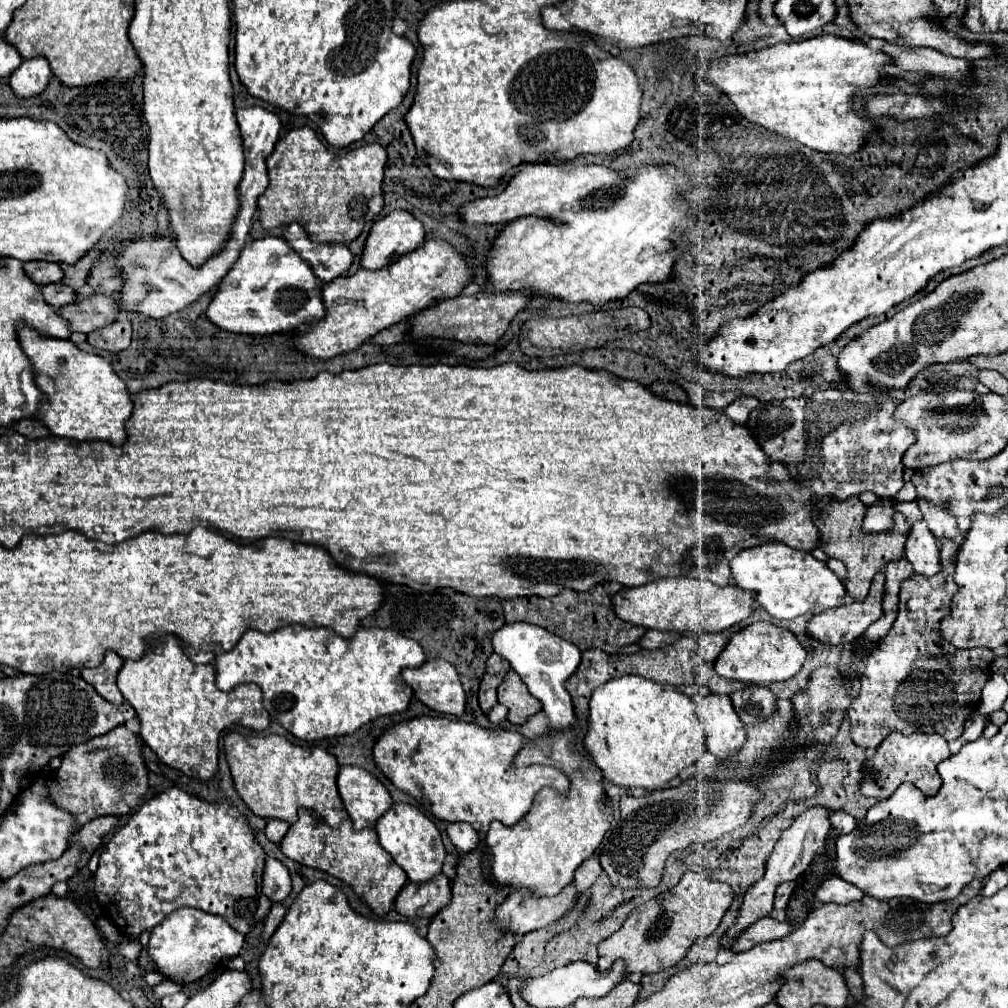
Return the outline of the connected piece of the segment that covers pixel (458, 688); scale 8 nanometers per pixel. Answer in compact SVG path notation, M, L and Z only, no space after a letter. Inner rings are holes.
M438 658L426 660L420 668L402 670L402 678L412 686L416 698L430 710L462 716L466 710L466 692L456 668Z

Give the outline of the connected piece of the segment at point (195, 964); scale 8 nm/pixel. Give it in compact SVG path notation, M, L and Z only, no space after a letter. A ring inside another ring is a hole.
M178 908L170 912L150 932L148 956L154 962L154 970L176 984L190 984L214 970L224 956L236 956L244 944L244 934L230 928L230 924L216 914L206 914L196 908Z

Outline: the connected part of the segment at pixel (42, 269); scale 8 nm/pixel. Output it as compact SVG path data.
M24 262L24 270L40 286L52 284L52 282L62 282L62 278L64 278L62 268L52 262Z

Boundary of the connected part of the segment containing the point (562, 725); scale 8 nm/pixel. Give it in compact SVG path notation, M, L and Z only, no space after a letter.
M518 622L518 624L506 624L498 632L494 632L492 646L494 646L494 652L506 658L510 666L518 672L522 682L528 686L530 694L544 704L542 710L550 720L552 732L562 732L562 730L578 726L578 718L574 716L574 710L572 710L572 700L562 700L562 698L568 698L564 680L568 680L576 672L582 660L582 652L576 644L570 644L568 640L560 640L558 636L534 624Z

